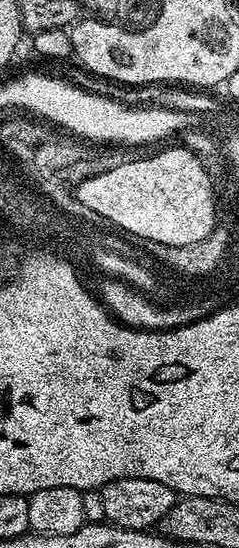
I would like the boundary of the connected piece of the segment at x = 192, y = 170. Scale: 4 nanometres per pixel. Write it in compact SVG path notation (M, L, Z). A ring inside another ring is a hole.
M178 147L178 149L165 149L162 153L155 154L154 157L138 156L135 163L123 163L123 167L115 167L115 171L103 171L103 175L95 175L88 180L88 184L82 185L81 197L87 205L92 205L93 209L101 210L101 213L105 213L105 216L120 222L121 225L125 225L125 228L133 229L135 233L142 233L146 237L157 238L158 241L196 241L198 237L205 236L205 233L208 232L210 221L212 220L212 197L210 197L209 193L209 184L212 182L212 178L209 177L209 170L200 162L196 154L184 147Z

